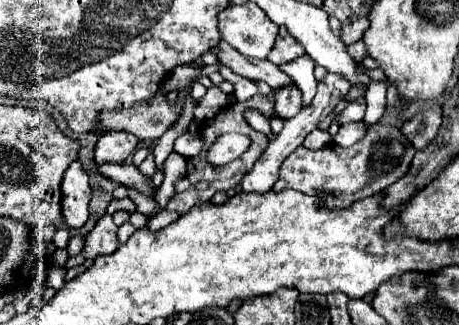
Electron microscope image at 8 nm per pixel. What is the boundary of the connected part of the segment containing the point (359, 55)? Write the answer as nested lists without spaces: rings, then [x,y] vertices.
[[[362,40],[356,42],[356,44],[350,44],[346,50],[348,50],[348,54],[350,54],[356,62],[362,62],[362,60],[368,56],[368,50],[366,50],[366,46],[364,46]]]

